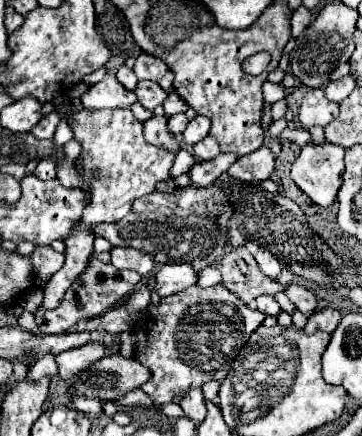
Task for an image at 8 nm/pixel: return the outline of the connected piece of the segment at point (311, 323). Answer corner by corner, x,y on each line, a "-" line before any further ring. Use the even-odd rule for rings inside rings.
321,309
317,313
313,313
313,317
307,321
305,325
305,333
311,335
315,331
325,331
325,333
333,333
337,323
341,321
341,313
335,309

